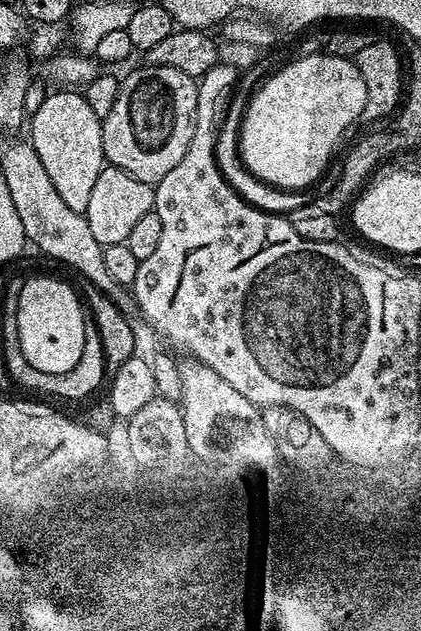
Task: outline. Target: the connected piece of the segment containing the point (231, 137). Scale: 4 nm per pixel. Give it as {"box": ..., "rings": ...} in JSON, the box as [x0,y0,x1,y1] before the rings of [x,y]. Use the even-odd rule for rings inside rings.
{"box":[215,76,315,215],"rings":[[[238,76],[237,86],[233,89],[233,94],[229,104],[225,107],[225,112],[221,119],[221,124],[217,131],[217,142],[215,143],[215,159],[219,171],[225,177],[225,182],[240,195],[248,205],[253,205],[257,209],[263,209],[267,213],[278,215],[288,215],[294,209],[303,207],[311,203],[315,193],[312,188],[299,189],[296,191],[286,191],[278,189],[275,185],[267,185],[260,181],[256,175],[245,166],[245,160],[241,157],[241,120],[245,117],[245,109],[249,106],[250,97],[245,94],[245,80]]]}

